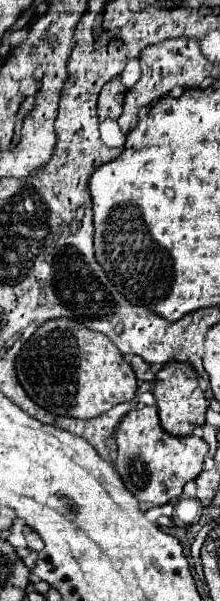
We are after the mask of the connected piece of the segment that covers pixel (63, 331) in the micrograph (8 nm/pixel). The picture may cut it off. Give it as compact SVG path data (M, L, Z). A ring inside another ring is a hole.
M50 319L24 343L16 357L18 381L28 397L54 415L92 419L118 403L132 401L136 375L126 357L104 335L72 319Z

